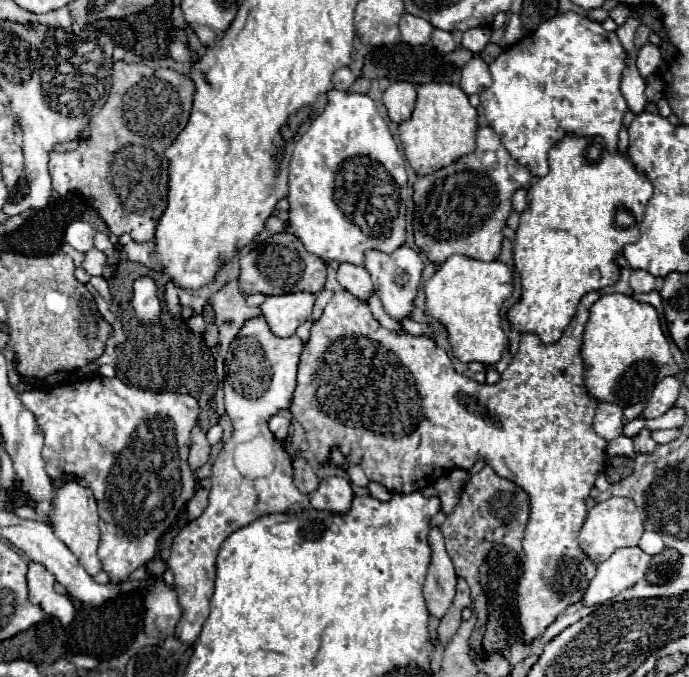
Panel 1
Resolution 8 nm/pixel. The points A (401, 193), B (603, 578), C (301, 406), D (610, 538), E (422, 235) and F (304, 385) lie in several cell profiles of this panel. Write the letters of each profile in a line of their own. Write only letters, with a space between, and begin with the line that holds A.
A
B
C F
D
E

